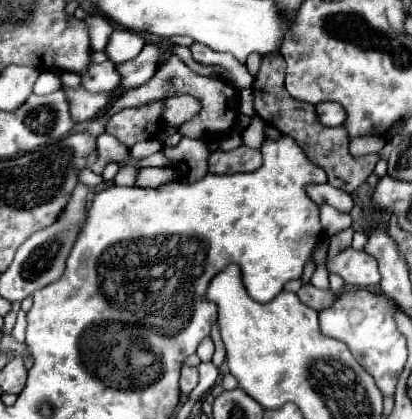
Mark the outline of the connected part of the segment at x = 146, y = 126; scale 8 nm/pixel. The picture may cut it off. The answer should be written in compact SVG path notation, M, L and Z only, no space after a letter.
M163 100L149 102L149 106L137 106L121 110L109 118L105 128L107 134L113 134L123 146L131 148L135 142L153 140L163 128Z

